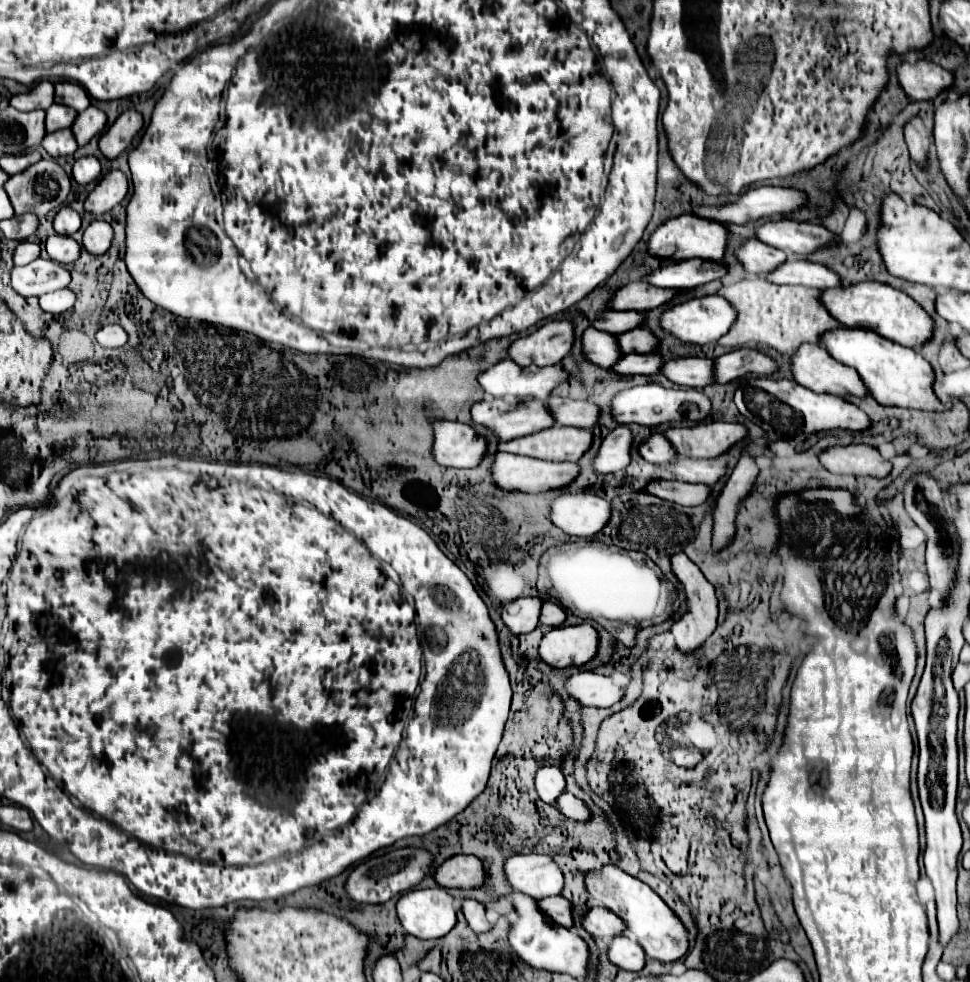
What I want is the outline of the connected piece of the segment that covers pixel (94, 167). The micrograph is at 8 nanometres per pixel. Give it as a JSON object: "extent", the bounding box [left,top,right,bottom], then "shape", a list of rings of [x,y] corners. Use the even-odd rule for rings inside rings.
{"extent":[73,156,101,184],"shape":[[[85,156],[85,158],[79,158],[75,164],[73,164],[73,178],[75,182],[79,184],[89,184],[93,182],[97,176],[101,174],[101,164],[95,156]]]}

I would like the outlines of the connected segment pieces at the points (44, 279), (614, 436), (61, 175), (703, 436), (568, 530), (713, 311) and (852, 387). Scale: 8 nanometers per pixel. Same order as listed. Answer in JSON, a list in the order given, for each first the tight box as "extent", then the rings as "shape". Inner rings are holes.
[{"extent":[11,258,69,296],"shape":[[[37,258],[21,268],[13,268],[11,272],[11,284],[21,296],[43,296],[47,292],[67,288],[69,282],[69,270],[43,258]]]},{"extent":[595,424,633,474],"shape":[[[619,424],[601,444],[599,454],[595,458],[595,470],[601,474],[619,472],[629,466],[631,462],[631,446],[633,446],[633,432],[629,426]]]},{"extent":[3,160,71,216],"shape":[[[39,160],[37,164],[29,166],[27,170],[15,174],[9,178],[9,182],[3,186],[13,208],[15,208],[15,216],[25,214],[25,212],[33,212],[37,216],[45,216],[49,210],[59,210],[61,204],[65,202],[69,190],[71,190],[71,182],[65,174],[65,170],[53,162],[53,160]]]},{"extent":[665,422,747,458],"shape":[[[701,422],[691,428],[671,428],[665,436],[681,456],[719,458],[747,438],[747,428],[729,422]]]},{"extent":[551,492,611,536],"shape":[[[563,492],[551,504],[551,522],[569,536],[593,536],[611,518],[611,504],[591,492]]]},{"extent":[661,296,737,344],"shape":[[[705,296],[705,298],[693,298],[683,304],[673,306],[661,316],[661,328],[673,336],[677,336],[683,342],[695,342],[695,344],[709,344],[717,342],[721,336],[729,332],[729,328],[737,320],[737,310],[725,300],[723,296]]]},{"extent":[793,344,867,396],"shape":[[[803,344],[793,356],[793,378],[815,392],[835,396],[867,394],[867,386],[855,368],[837,362],[825,348],[815,344]]]}]

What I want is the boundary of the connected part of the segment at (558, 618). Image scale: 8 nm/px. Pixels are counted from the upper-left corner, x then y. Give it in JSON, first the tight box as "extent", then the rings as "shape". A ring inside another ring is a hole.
{"extent":[541,600,567,628],"shape":[[[547,600],[547,602],[543,604],[541,624],[551,626],[551,628],[559,628],[559,626],[563,626],[565,618],[567,618],[567,612],[565,612],[559,604],[555,604],[555,602],[551,602],[551,600]]]}

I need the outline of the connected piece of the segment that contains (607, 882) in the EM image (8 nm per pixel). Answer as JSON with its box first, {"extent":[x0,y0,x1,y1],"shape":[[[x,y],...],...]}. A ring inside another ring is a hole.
{"extent":[585,866,689,962],"shape":[[[605,866],[601,870],[589,872],[585,876],[587,880],[587,892],[589,896],[609,910],[615,910],[625,922],[627,922],[627,934],[629,938],[637,938],[637,942],[643,946],[649,958],[659,962],[677,962],[681,960],[689,950],[689,932],[679,920],[679,916],[639,878],[629,876],[617,866]]]}

